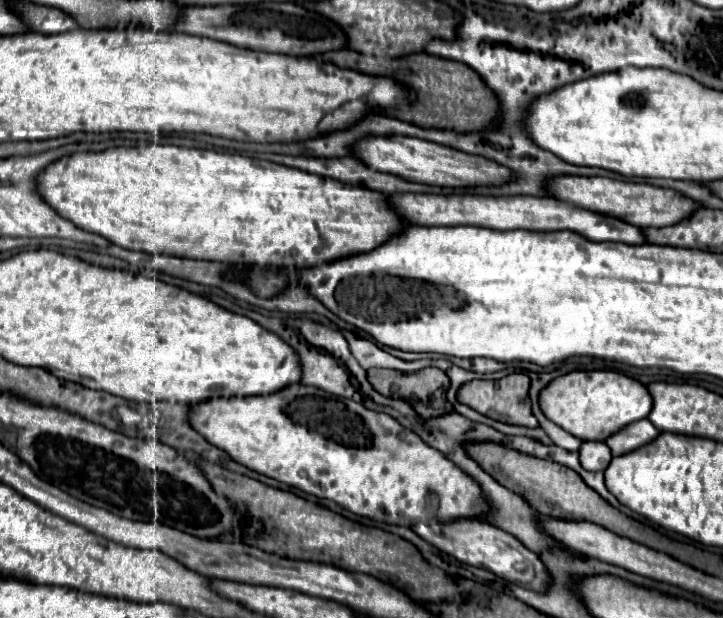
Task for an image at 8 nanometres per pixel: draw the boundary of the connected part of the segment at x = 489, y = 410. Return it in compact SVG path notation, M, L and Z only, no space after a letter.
M510 374L500 380L470 380L460 386L456 396L458 396L460 404L474 408L476 412L480 412L488 418L508 422L508 424L536 428L538 424L536 424L536 418L532 416L532 410L530 410L528 386L530 386L530 378L526 374Z

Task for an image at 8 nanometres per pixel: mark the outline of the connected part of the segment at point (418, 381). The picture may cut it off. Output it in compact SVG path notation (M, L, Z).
M370 368L368 370L368 380L370 384L384 396L396 396L402 400L410 400L416 412L420 416L440 416L440 412L450 412L454 410L452 404L446 400L446 390L448 390L448 376L438 370L438 368L422 368L418 372L400 372L400 370L386 370L386 368Z

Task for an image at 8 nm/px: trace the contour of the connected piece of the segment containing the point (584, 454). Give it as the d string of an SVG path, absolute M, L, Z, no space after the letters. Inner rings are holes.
M582 442L580 446L580 464L584 470L590 472L598 472L598 470L606 470L608 464L612 460L610 448L604 442Z

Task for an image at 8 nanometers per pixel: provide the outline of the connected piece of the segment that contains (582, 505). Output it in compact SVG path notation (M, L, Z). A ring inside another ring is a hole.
M468 442L468 444L464 444L464 450L494 480L498 480L502 486L518 492L520 496L524 496L528 506L534 508L536 512L548 512L548 516L560 516L564 520L594 522L594 524L600 524L600 526L608 528L610 532L616 532L618 536L630 538L638 544L644 544L652 550L664 552L664 554L674 556L676 560L680 560L682 542L676 542L676 540L660 534L658 530L654 530L654 528L650 528L650 526L646 526L638 520L628 518L626 514L622 514L620 510L610 506L604 498L600 498L598 492L592 492L592 488L588 488L584 484L584 480L580 480L580 476L576 472L572 472L570 468L564 468L562 464L556 464L556 462L550 462L550 460L542 460L542 458L522 454L518 450L506 448L506 446L496 444L496 442Z

